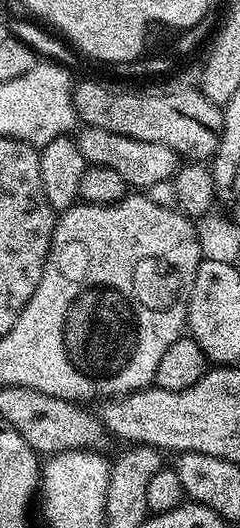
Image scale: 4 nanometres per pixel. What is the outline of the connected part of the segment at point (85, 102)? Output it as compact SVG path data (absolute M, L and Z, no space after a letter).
M87 79L74 84L73 105L80 124L165 145L187 161L207 161L214 156L223 131L223 107L191 87L164 95L146 95L143 91L114 91L95 79Z

